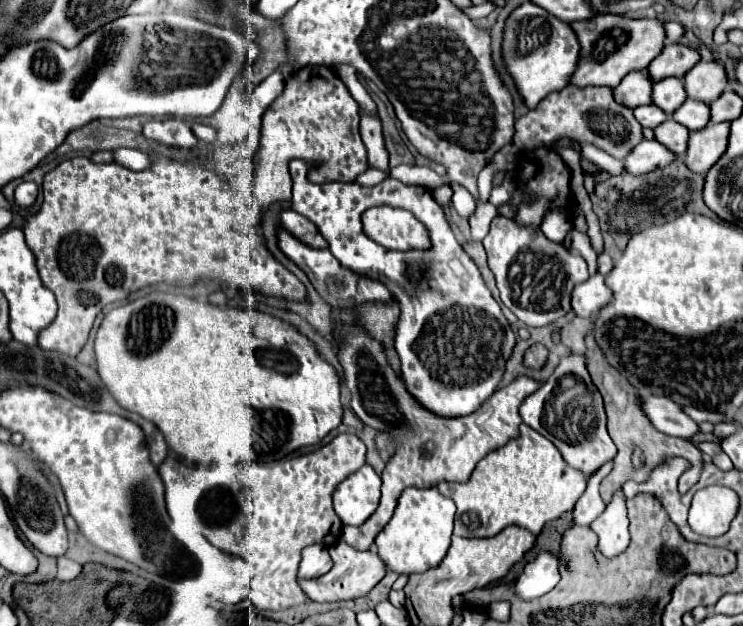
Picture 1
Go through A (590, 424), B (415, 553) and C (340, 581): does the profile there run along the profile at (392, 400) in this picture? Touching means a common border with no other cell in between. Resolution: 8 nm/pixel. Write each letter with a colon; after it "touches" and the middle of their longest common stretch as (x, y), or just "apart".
A: touches (523, 400)
B: touches (396, 505)
C: touches (354, 547)

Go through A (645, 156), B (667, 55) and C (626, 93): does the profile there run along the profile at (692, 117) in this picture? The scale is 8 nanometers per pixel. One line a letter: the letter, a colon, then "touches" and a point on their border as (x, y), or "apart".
A: apart
B: apart
C: apart

